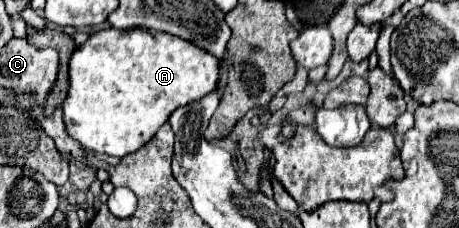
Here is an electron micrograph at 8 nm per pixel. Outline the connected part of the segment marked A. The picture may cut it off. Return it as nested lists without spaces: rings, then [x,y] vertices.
[[[106,28],[72,52],[68,74],[70,86],[62,104],[68,136],[88,152],[122,158],[144,146],[176,108],[216,88],[218,60],[164,32]]]

